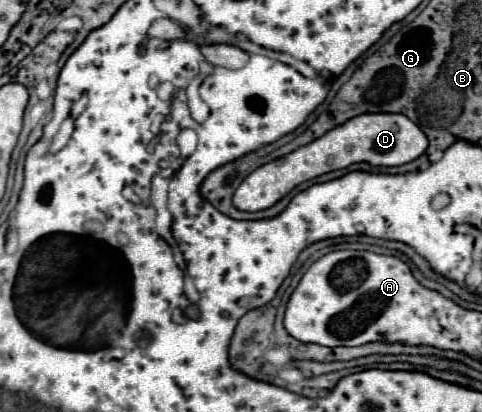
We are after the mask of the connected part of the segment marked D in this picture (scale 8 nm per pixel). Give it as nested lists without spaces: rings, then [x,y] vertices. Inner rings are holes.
[[[364,113],[352,117],[350,121],[330,129],[330,133],[322,135],[318,141],[304,145],[282,159],[270,161],[256,171],[252,171],[236,189],[234,205],[242,211],[262,211],[278,203],[284,195],[288,195],[296,185],[310,181],[328,171],[344,169],[352,163],[366,161],[376,167],[396,167],[420,157],[428,147],[426,135],[420,131],[416,123],[412,123],[402,113]]]

